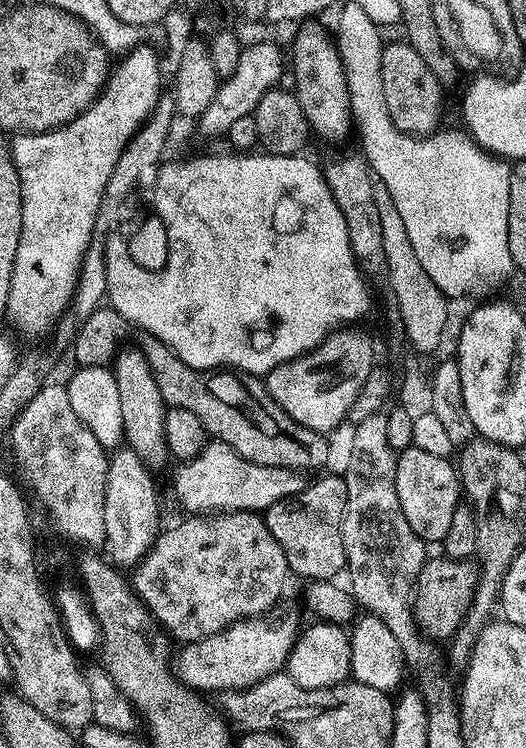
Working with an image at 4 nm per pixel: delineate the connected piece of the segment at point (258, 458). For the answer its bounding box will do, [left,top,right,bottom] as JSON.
[138,334,328,470]

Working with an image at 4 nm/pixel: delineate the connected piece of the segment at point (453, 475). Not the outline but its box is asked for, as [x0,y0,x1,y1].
[396,446,462,542]

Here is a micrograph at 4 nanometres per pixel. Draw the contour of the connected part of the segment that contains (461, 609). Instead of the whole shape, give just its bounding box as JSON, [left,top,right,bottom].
[416,554,478,641]

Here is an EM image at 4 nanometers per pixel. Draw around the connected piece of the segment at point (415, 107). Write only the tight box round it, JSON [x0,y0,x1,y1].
[382,42,441,138]

